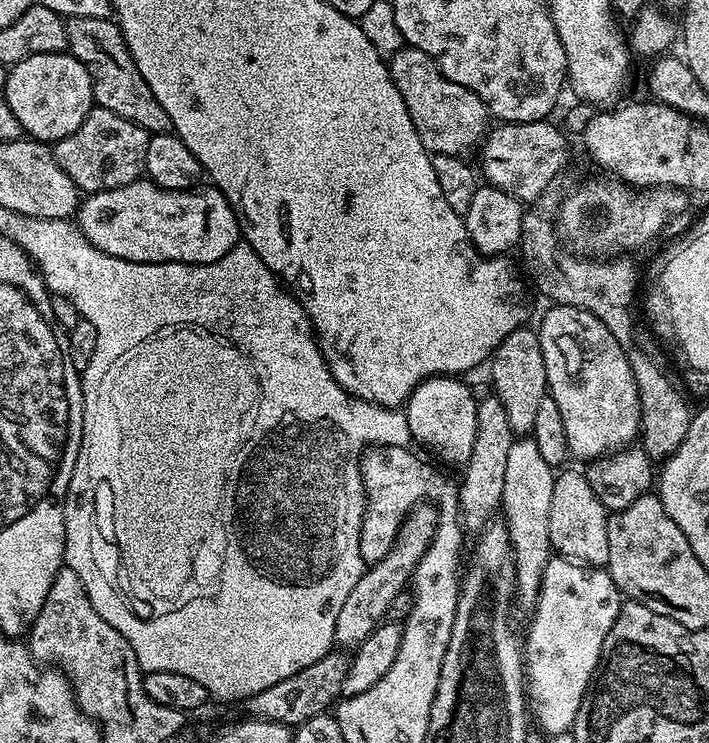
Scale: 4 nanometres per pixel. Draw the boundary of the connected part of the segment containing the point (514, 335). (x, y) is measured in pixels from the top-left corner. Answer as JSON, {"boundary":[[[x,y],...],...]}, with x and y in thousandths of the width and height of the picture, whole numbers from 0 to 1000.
{"boundary":[[[745,440],[726,441],[691,480],[693,526],[708,541],[708,548],[714,552],[714,564],[718,565],[724,583],[733,590],[749,583],[753,567],[759,563],[759,546],[773,525],[767,466],[762,462],[762,448],[755,440]]]}

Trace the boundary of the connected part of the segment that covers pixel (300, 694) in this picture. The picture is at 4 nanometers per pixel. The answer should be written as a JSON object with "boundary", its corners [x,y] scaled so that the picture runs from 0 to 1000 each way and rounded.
{"boundary":[[[489,876],[461,878],[449,891],[420,902],[420,907],[409,907],[409,913],[398,913],[398,918],[386,918],[386,923],[375,923],[375,929],[350,938],[348,962],[362,969],[385,969],[408,977],[422,977],[437,966],[456,964],[472,942],[481,941],[482,918],[488,918],[492,902],[494,883]]]}

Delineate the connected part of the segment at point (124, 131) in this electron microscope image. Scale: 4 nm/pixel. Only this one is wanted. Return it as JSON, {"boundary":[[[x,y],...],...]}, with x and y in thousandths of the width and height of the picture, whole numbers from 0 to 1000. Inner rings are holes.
{"boundary":[[[133,143],[127,153],[93,186],[78,190],[76,209],[82,223],[106,245],[114,260],[148,258],[199,241],[212,180],[200,170],[161,153],[161,148]]]}

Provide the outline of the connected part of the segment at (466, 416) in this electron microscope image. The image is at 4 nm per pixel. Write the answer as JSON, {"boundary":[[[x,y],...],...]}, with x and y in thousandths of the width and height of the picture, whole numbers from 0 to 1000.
{"boundary":[[[609,507],[580,529],[570,556],[587,595],[615,608],[621,618],[653,627],[660,623],[673,584],[673,537],[642,507]]]}

